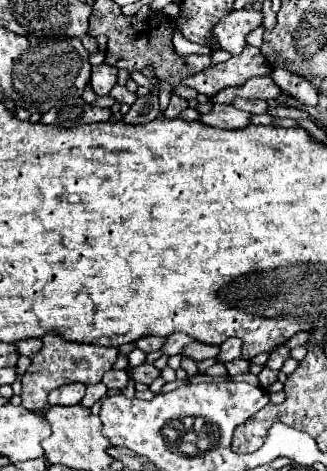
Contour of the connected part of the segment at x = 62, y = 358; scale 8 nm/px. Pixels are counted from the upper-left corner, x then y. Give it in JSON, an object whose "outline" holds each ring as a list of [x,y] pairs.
{"outline":[[[48,333],[46,337],[42,337],[44,347],[32,355],[32,365],[28,367],[28,371],[22,377],[22,407],[40,413],[46,405],[46,397],[52,389],[66,385],[66,383],[74,383],[80,381],[84,385],[92,385],[92,383],[100,383],[104,373],[112,369],[112,365],[116,363],[118,357],[118,349],[116,347],[100,347],[100,345],[84,345],[84,343],[70,343],[64,341],[62,337]]]}

